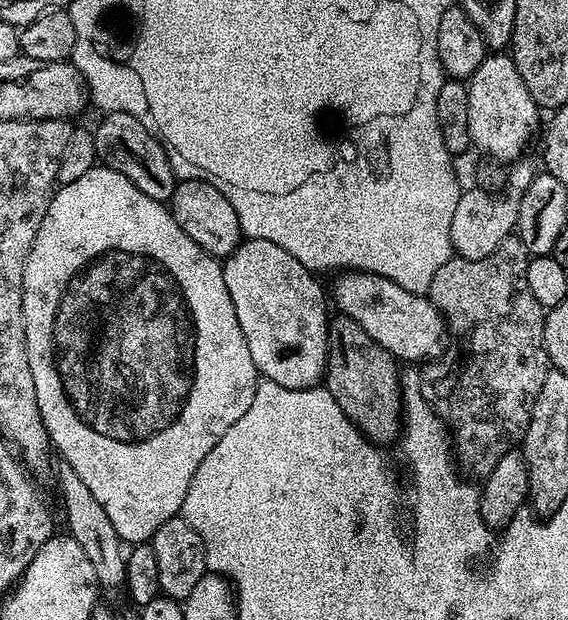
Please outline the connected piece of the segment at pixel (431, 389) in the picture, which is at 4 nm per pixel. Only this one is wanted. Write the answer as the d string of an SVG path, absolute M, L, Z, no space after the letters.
M513 235L502 239L499 247L490 255L486 255L486 259L466 259L465 257L453 256L451 261L446 262L442 267L438 267L438 271L434 275L426 294L428 300L432 301L434 307L443 315L447 332L451 334L451 344L447 346L443 355L427 362L419 370L420 390L426 399L426 403L430 403L432 410L440 416L445 427L450 430L452 451L455 460L458 462L459 472L468 479L488 477L490 471L494 471L494 467L498 467L498 459L502 459L502 455L513 452L523 442L526 427L530 423L530 411L534 411L534 399L538 399L538 391L542 391L542 382L546 380L550 368L546 347L544 346L546 311L542 307L542 303L538 303L538 299L534 299L534 295L530 292L530 283L526 283L526 267L529 260L530 254L526 251L522 239L518 235Z

